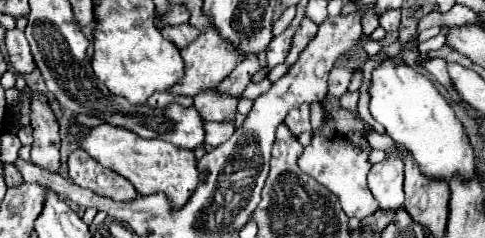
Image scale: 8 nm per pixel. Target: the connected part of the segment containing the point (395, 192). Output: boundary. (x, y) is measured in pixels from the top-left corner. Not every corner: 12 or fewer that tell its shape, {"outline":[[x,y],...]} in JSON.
{"outline":[[404,164],[372,166],[368,186],[380,208],[404,204]]}

